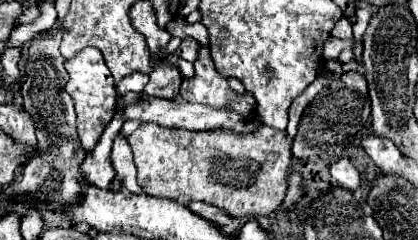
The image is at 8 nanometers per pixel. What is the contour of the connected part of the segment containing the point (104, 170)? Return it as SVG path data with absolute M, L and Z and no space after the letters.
M117 104L117 112L113 116L112 122L106 126L98 146L94 148L94 154L88 154L86 160L82 162L82 172L86 176L86 182L96 188L102 188L102 190L108 190L116 176L112 162L110 162L110 148L112 148L116 134L120 132L120 128L125 122L122 114L124 107L123 104Z

